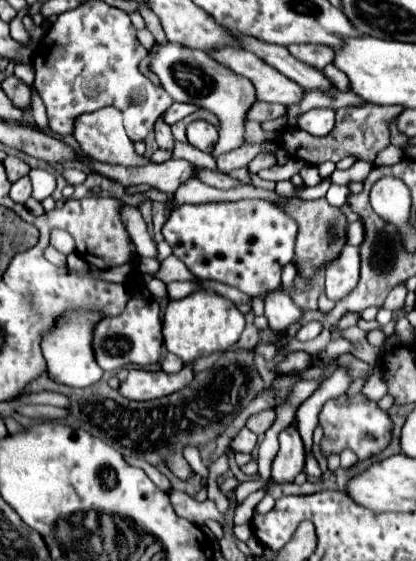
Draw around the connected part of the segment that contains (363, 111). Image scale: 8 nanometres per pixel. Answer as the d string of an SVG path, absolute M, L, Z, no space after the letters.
M360 104L352 108L338 108L336 110L336 126L328 136L312 136L300 128L282 128L278 146L288 150L290 158L300 158L308 164L322 164L326 160L338 162L346 156L356 156L358 160L374 162L376 154L390 144L390 122L400 116L400 106L376 106L376 104Z

